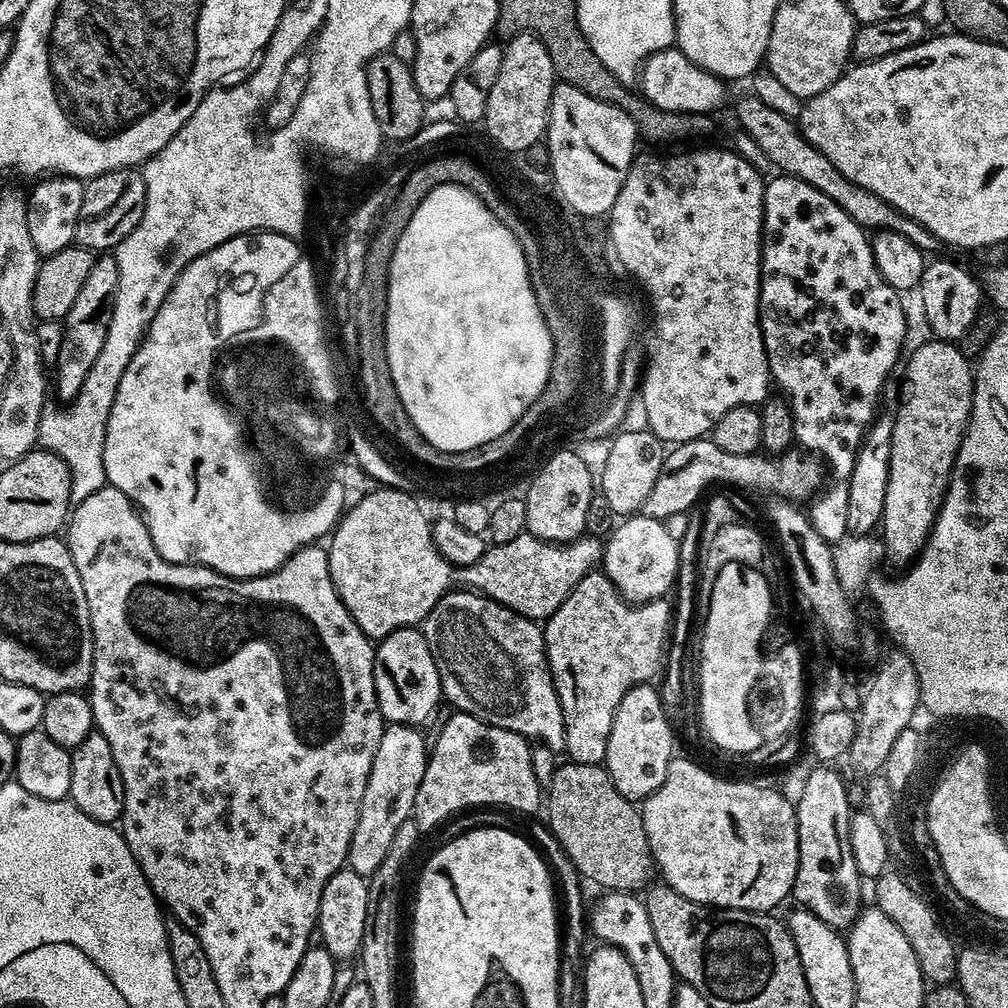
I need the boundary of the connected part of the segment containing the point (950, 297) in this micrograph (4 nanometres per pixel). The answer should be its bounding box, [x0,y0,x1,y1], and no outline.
[918,260,986,342]

